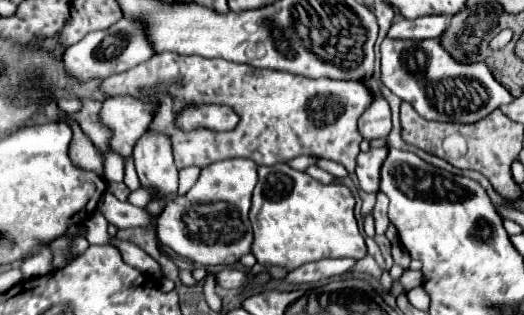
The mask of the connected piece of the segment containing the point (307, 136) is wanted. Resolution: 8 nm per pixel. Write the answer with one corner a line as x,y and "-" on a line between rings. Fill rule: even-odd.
161,52
149,58
147,62
137,64
135,68
113,74
105,78
99,86
99,90
107,98
117,96
135,96
143,102
151,102
155,106
155,116
149,124
151,132
159,132
171,138
173,154
177,154
177,168
197,166
205,168
213,162
227,160
227,158
249,158
257,164
281,164
289,162
297,156
309,154
317,158
329,158
347,168
347,172
353,176
355,170
355,158
359,154
359,142
363,140
357,132
357,118
363,114
365,104
371,102
371,92
363,82
341,82
331,78
307,78
291,72
277,72
277,70
265,70
255,68
249,64
237,64
221,58
201,58
201,56
179,56
175,52
-
189,102
207,102
207,104
227,104
235,108
239,120
239,136
233,136
233,132
213,132
213,130
195,130
195,132
181,132
175,128
173,118
177,110
181,110

